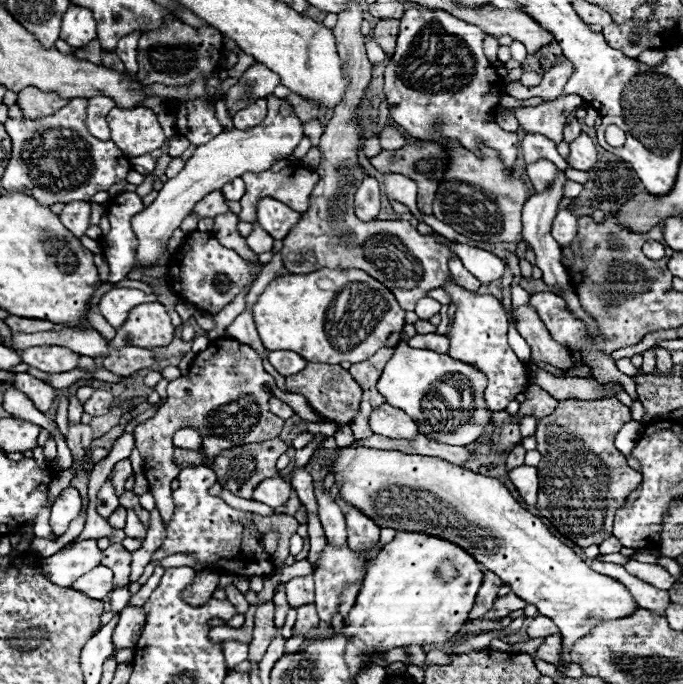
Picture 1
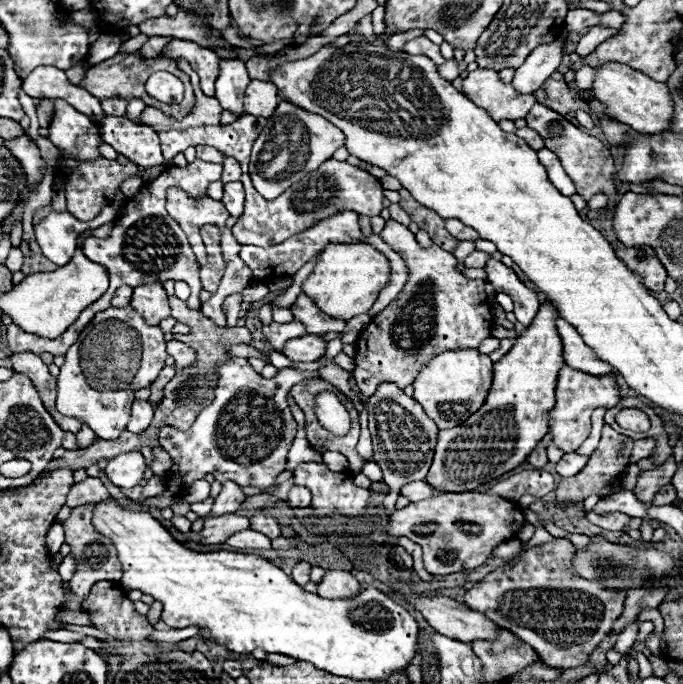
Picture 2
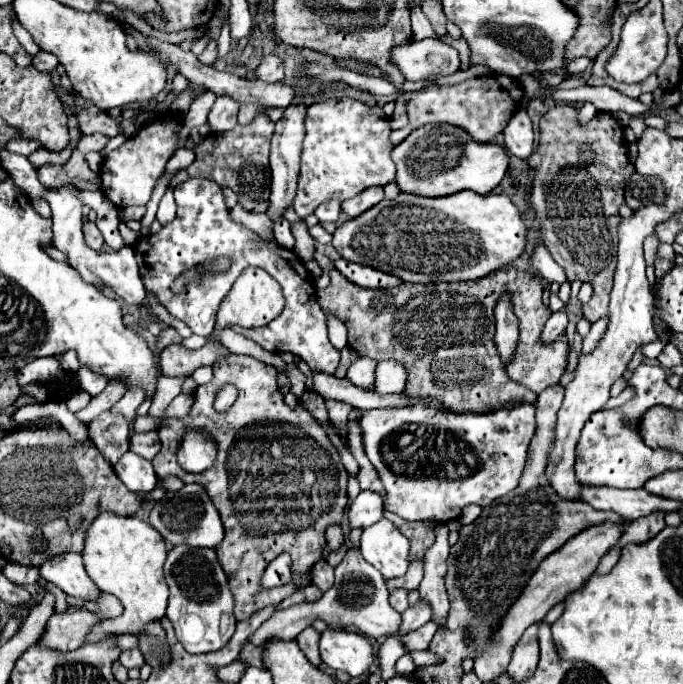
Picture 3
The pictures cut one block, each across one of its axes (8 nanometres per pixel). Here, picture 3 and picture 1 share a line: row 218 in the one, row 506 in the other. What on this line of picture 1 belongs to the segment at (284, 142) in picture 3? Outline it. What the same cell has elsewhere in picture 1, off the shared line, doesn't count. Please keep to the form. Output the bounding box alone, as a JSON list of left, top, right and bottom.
[252,478,292,508]

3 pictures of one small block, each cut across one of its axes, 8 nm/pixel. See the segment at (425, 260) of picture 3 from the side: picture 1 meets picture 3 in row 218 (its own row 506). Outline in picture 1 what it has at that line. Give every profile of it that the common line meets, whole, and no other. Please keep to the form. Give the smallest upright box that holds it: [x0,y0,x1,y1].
[326,448,638,664]

